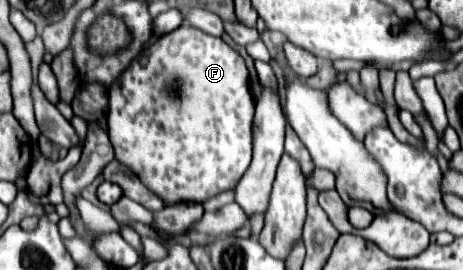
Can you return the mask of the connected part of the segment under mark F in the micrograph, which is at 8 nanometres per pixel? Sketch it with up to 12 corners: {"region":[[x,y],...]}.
{"region":[[188,24],[108,90],[114,156],[164,204],[252,160],[244,58]]}

